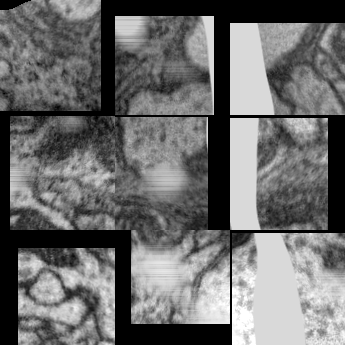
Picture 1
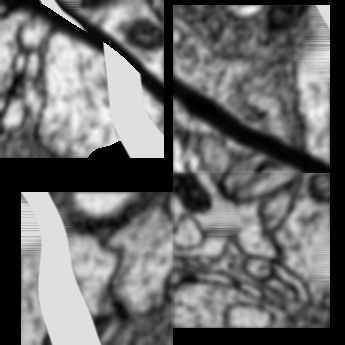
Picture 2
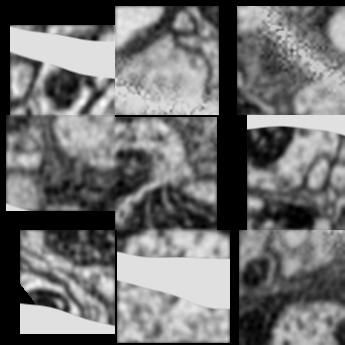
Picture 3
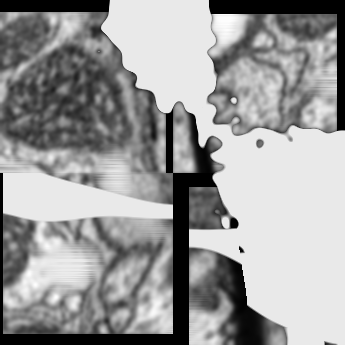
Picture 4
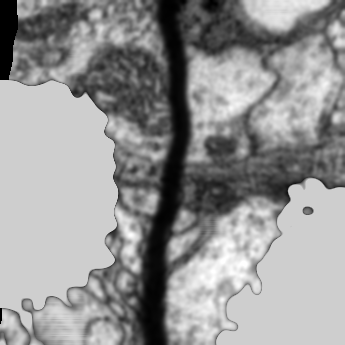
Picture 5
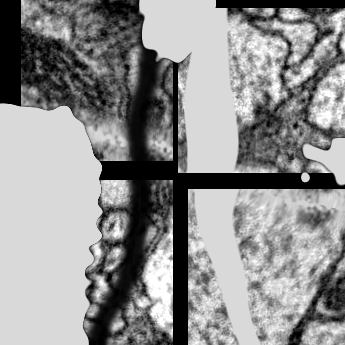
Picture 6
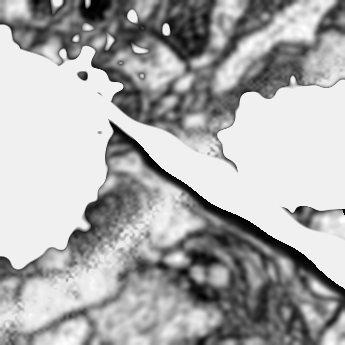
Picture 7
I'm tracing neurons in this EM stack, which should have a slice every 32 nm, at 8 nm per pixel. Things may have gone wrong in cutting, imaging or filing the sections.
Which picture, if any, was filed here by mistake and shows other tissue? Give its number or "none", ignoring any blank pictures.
7

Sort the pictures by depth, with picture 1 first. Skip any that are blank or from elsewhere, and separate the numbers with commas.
1, 2, 5, 6, 3, 4

